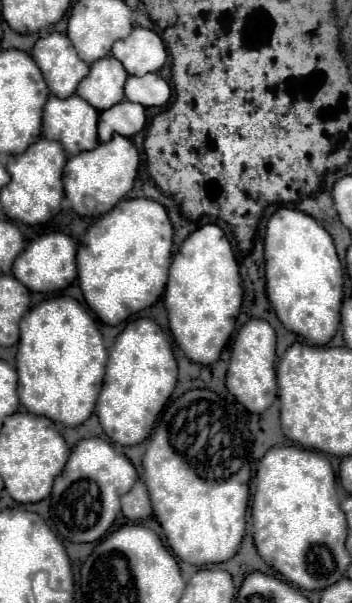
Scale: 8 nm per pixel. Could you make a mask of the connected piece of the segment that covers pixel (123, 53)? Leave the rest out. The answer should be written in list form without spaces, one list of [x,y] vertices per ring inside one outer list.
[[[138,26],[128,38],[122,38],[112,46],[112,56],[126,66],[128,74],[142,76],[162,68],[166,62],[166,46],[156,32]]]

